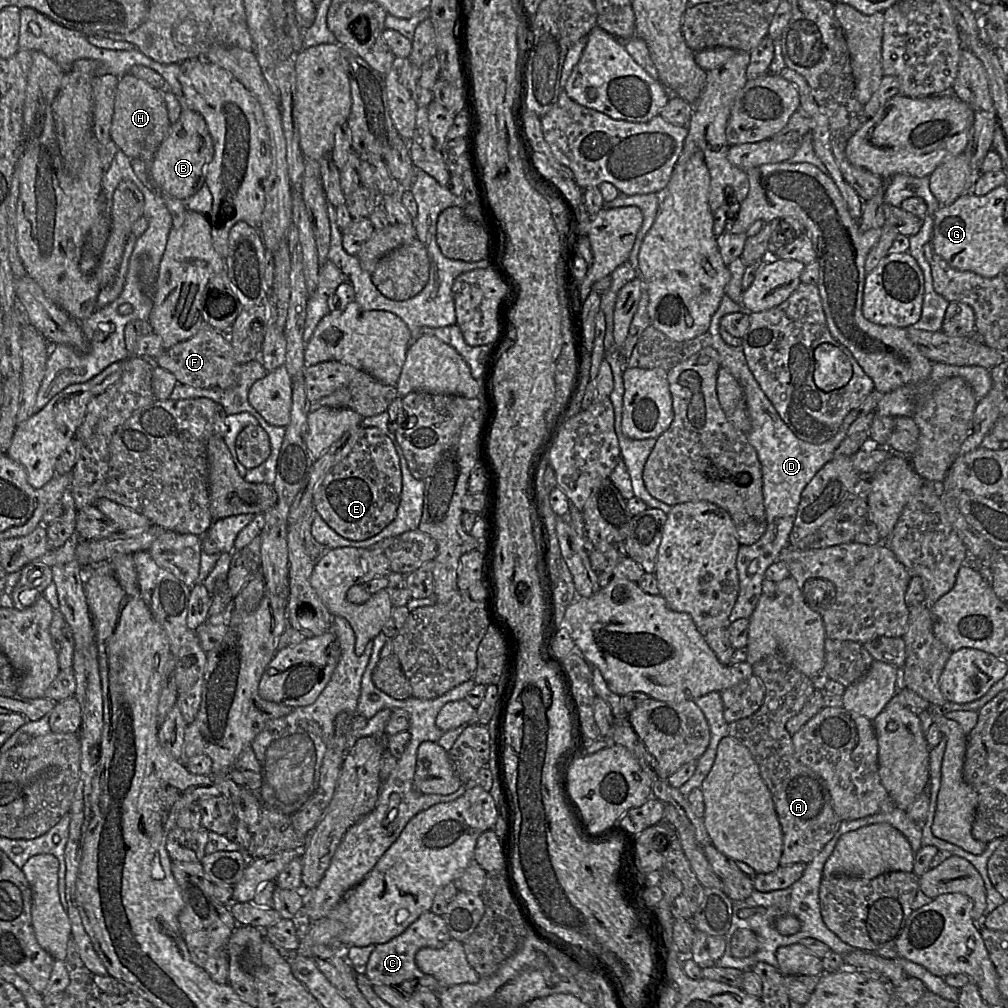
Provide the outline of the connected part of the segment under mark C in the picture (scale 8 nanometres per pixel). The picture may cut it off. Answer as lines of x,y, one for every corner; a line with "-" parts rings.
430,911
425,912
404,932
386,943
376,945
367,964
361,969
361,973
365,975
372,984
400,986
401,989
409,993
416,989
429,989
438,992
442,987
439,986
434,977
424,974
418,968
415,962
415,956
422,948
442,947
451,939
443,918

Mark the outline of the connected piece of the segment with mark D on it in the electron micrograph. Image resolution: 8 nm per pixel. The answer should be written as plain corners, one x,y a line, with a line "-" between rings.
724,294
711,318
708,331
711,334
712,346
719,354
721,366
737,379
744,391
751,422
751,429
747,436
749,443
755,448
761,464
767,528
757,542
749,546
740,546
738,550
736,567
739,576
739,594
729,617
730,622
741,618
749,619
754,612
763,594
762,582
765,579
765,571
778,560
781,551
789,544
789,536
804,488
815,474
834,458
834,452
840,445
834,442
822,447
808,445
807,442
797,438
783,422
753,374
749,372
742,347
726,344
719,333
721,318
733,312
749,314
751,311

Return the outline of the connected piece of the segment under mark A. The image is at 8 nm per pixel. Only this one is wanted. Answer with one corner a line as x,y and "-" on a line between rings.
774,656
755,663
753,676
764,684
763,703
751,716
729,723
728,736
750,751
772,795
783,837
780,864
808,864
835,836
841,823
833,810
826,782
798,760
792,735
786,730
786,723
800,712
815,688
810,677

